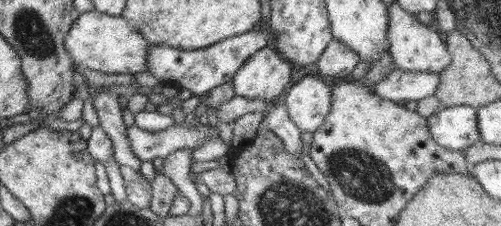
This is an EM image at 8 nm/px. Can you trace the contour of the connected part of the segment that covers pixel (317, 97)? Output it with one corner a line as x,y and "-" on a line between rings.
304,76
287,90
282,101
301,132
314,132
330,112
331,96
332,87
318,76

